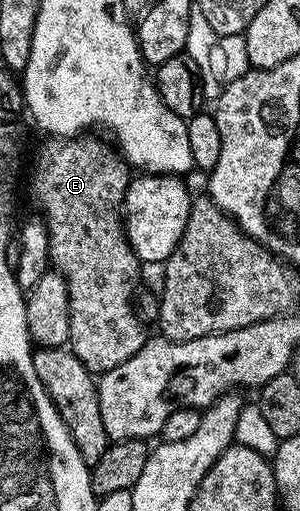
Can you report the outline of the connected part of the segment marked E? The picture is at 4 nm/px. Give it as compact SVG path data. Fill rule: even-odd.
M95 135L47 139L31 169L31 197L39 204L38 212L47 223L54 272L62 273L69 287L69 348L92 375L102 375L137 355L149 333L143 330L144 322L135 312L141 262L123 231L123 200L132 174L126 160L114 148L111 150L105 142L91 136Z

